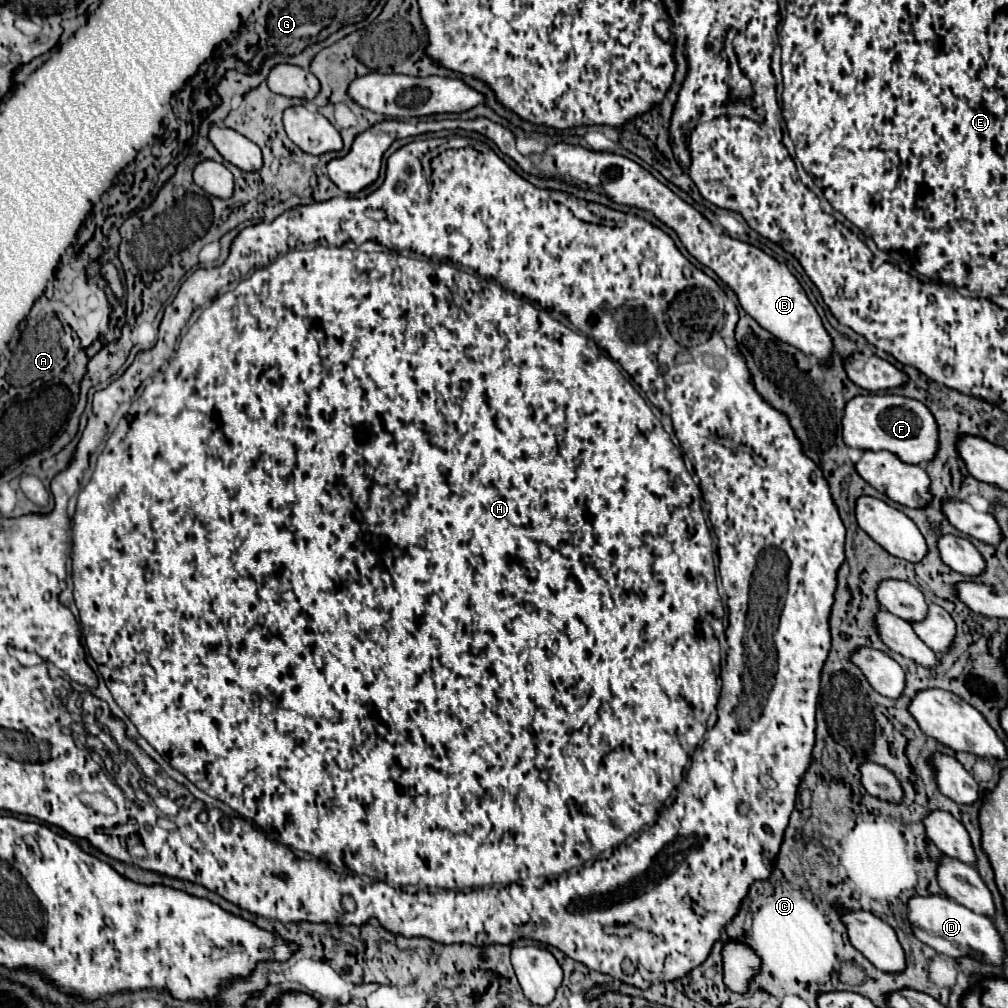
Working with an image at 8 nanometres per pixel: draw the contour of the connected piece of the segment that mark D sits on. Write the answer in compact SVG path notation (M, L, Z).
M938 894L936 896L912 896L908 900L908 920L912 924L914 936L920 942L932 946L940 954L946 954L950 958L968 954L968 956L982 958L990 964L1002 962L1004 944L998 932L994 930L990 918L984 914L976 914L946 896L938 896Z

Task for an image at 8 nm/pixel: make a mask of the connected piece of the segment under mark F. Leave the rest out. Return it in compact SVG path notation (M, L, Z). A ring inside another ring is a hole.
M868 394L854 396L844 406L842 416L842 438L846 446L858 450L888 450L894 452L900 460L910 464L924 464L936 452L936 422L930 410L912 398L894 396L894 394Z

